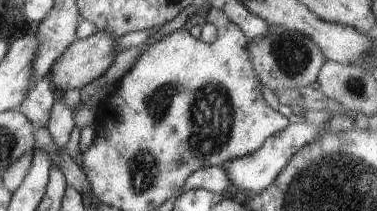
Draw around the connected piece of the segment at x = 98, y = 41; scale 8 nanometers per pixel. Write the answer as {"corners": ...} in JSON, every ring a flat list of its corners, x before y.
{"corners":[[101,30,90,37,74,40,74,43,71,43,70,47,60,57,56,58,49,73,47,73,49,80,53,83,56,95,60,98,68,89,83,88,102,76,111,67,117,54,112,51,112,45,116,40,108,32]]}

